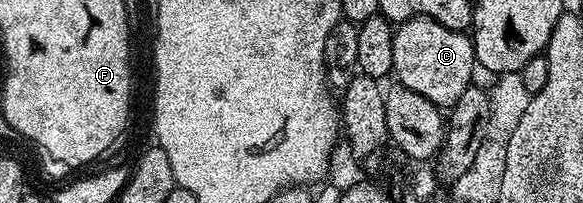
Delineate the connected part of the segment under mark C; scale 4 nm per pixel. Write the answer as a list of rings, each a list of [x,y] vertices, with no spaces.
[[[410,19],[394,28],[393,75],[402,86],[421,93],[433,101],[440,109],[450,109],[467,87],[472,86],[471,74],[477,71],[475,44],[470,34],[445,29],[432,19]]]

